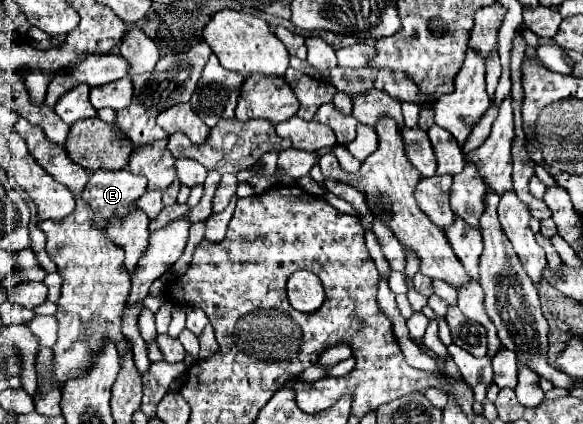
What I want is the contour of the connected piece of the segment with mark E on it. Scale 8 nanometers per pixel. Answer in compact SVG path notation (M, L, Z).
M97 170L89 176L81 198L95 210L95 228L105 232L111 218L125 218L131 212L145 188L147 180L129 170Z

